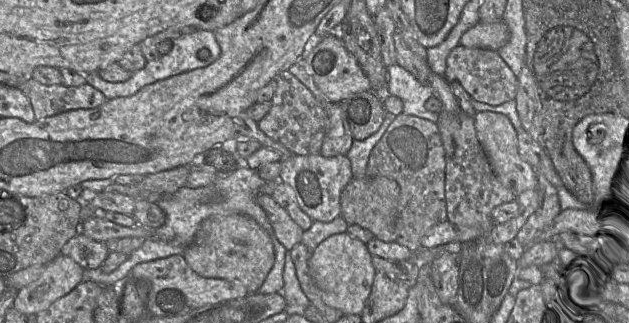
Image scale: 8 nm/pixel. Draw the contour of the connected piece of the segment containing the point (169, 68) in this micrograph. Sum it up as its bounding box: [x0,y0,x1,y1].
[86,30,221,100]

